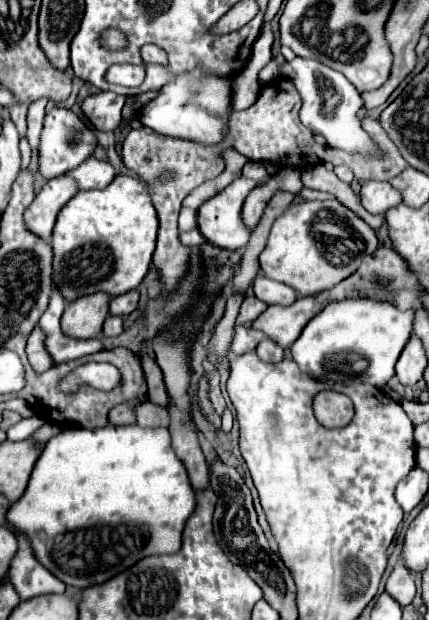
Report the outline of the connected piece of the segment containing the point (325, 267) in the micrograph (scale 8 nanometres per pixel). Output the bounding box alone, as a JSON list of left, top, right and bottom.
[260,199,378,295]

